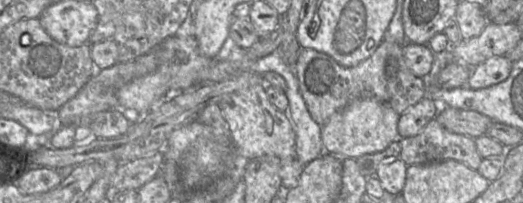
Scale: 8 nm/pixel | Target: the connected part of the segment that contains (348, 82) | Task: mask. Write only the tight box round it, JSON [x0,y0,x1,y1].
[295,41,427,127]

